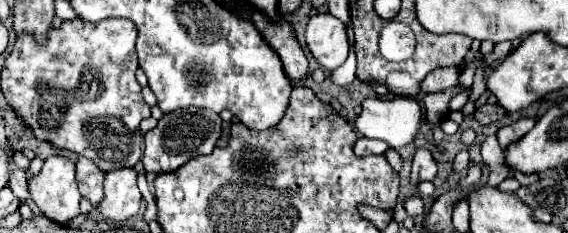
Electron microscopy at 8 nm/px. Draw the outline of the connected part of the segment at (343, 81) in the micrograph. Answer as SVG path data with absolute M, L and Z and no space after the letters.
M353 47L350 48L348 60L330 72L330 80L332 80L332 84L336 84L340 88L348 88L356 80L356 56L354 56Z

